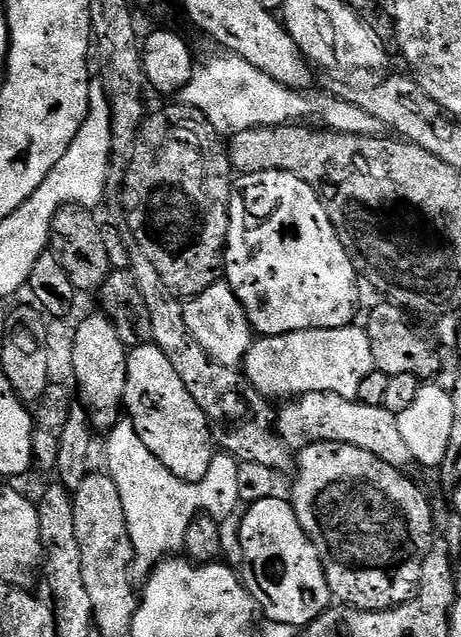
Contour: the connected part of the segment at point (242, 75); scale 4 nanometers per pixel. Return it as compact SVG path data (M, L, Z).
M229 54L225 58L213 58L205 67L194 73L193 79L185 85L183 102L193 106L216 130L236 132L255 128L256 126L283 126L290 120L305 120L308 114L317 114L321 110L321 118L326 127L343 134L362 134L368 138L381 136L387 127L375 116L358 108L352 101L336 102L333 98L308 98L308 93L299 90L288 90L271 76L259 72L247 60L238 54Z

